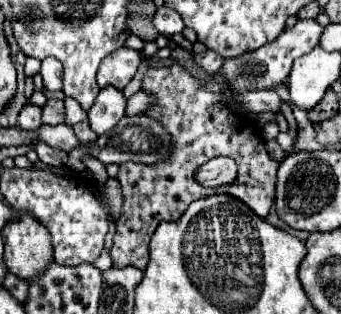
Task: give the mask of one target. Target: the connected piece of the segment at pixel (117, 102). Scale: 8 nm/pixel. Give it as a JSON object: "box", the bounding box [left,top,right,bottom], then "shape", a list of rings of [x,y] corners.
{"box":[88,89,126,135],"shape":[[[102,89],[88,111],[88,123],[94,133],[102,135],[110,131],[122,117],[126,109],[126,99],[118,89]]]}

